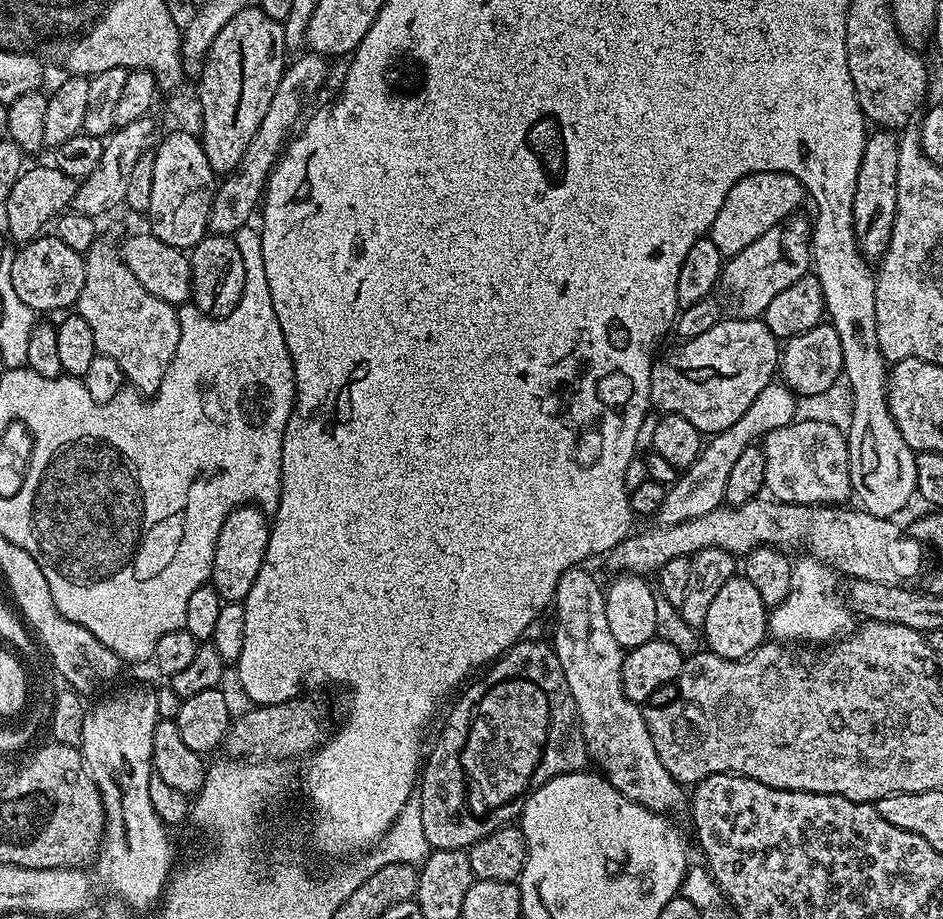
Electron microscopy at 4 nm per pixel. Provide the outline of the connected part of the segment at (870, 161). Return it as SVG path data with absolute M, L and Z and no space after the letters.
M876 130L868 136L862 150L862 166L858 166L858 186L854 186L854 218L856 245L868 262L879 261L890 242L894 228L894 214L898 204L898 146L897 133L892 130Z

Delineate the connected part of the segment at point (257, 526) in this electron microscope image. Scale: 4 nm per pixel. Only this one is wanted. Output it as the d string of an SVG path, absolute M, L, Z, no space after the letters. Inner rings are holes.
M255 506L235 508L226 522L222 522L222 530L218 530L218 542L214 546L214 558L210 561L210 583L218 590L221 600L243 602L250 594L250 586L254 586L254 578L258 578L258 570L262 570L269 527L269 517Z

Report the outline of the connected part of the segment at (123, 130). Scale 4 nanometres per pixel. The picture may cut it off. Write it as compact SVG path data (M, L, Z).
M145 118L138 122L130 122L130 126L119 126L104 140L102 162L98 162L98 170L94 170L94 174L79 181L70 205L71 211L93 218L101 218L100 216L106 215L111 208L121 207L124 204L126 185L130 183L134 162L138 162L142 154L149 151L153 143L150 121L151 119Z

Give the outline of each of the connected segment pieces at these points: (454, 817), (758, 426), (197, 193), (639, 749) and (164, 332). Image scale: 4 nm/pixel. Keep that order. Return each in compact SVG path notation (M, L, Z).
M453 703L442 724L440 734L432 748L429 749L421 767L418 778L419 810L421 811L422 830L428 846L438 849L466 850L482 835L481 823L468 822L471 813L466 811L467 784L464 781L464 769L458 753L458 740L462 742L462 730L468 727L470 710L462 710L462 704Z
M782 382L768 384L742 417L738 418L726 430L715 433L700 449L698 458L677 477L675 483L665 491L662 506L658 513L659 523L663 527L681 524L684 521L702 517L710 510L723 505L727 479L730 478L731 468L735 460L748 447L759 441L770 430L781 429L791 424L795 416L797 397Z
M172 130L172 133L154 148L154 183L150 185L150 206L146 213L147 227L166 246L190 250L208 232L208 219L217 173L206 162L204 145L199 135Z
M577 566L575 568L571 568L570 570L566 570L558 582L558 586L556 587L556 599L554 601L554 612L556 608L556 633L550 637L550 643L552 647L556 649L556 653L558 654L558 662L566 674L566 686L574 698L574 706L576 707L576 713L580 719L582 734L584 735L584 741L588 747L588 755L591 763L593 765L597 764L595 767L599 769L602 775L614 786L614 790L618 790L626 798L630 798L634 802L638 802L650 810L654 810L655 812L663 812L665 814L672 814L672 811L674 811L675 808L680 808L683 806L683 804L685 807L685 789L682 787L680 781L673 778L673 776L670 774L670 770L666 770L666 766L662 766L662 758L658 758L658 750L654 750L654 738L650 738L650 730L644 721L644 714L641 705L636 704L633 700L624 696L624 687L622 686L622 666L624 665L626 652L625 649L618 646L618 642L614 642L614 634L610 634L610 622L606 622L606 606L604 605L605 589L602 587L602 584L600 588L599 582L596 581L586 569L587 567Z
M104 238L97 239L91 250L84 256L86 266L86 282L82 282L82 294L74 305L75 311L86 322L90 322L90 331L94 334L94 346L99 355L114 358L122 370L125 381L141 394L154 394L162 386L162 378L174 358L174 350L178 350L180 323L176 317L177 309L171 304L162 302L162 298L154 298L138 283L138 278L130 274L126 262L118 254L117 245L107 244Z

